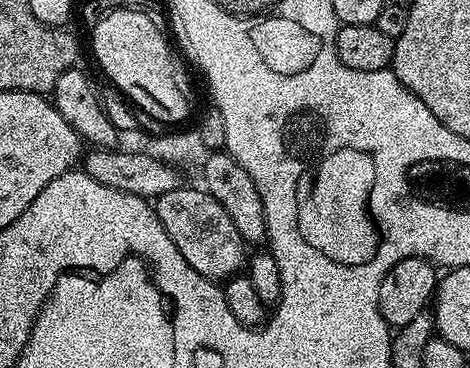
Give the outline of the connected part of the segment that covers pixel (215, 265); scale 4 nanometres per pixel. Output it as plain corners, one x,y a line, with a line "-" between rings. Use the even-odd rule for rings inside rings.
181,187
166,191
155,198
154,208
166,235
178,247
182,259
198,271
207,281
223,283
235,277
246,265
246,244
242,235
234,227
234,220
226,213
222,203
215,201
203,188

